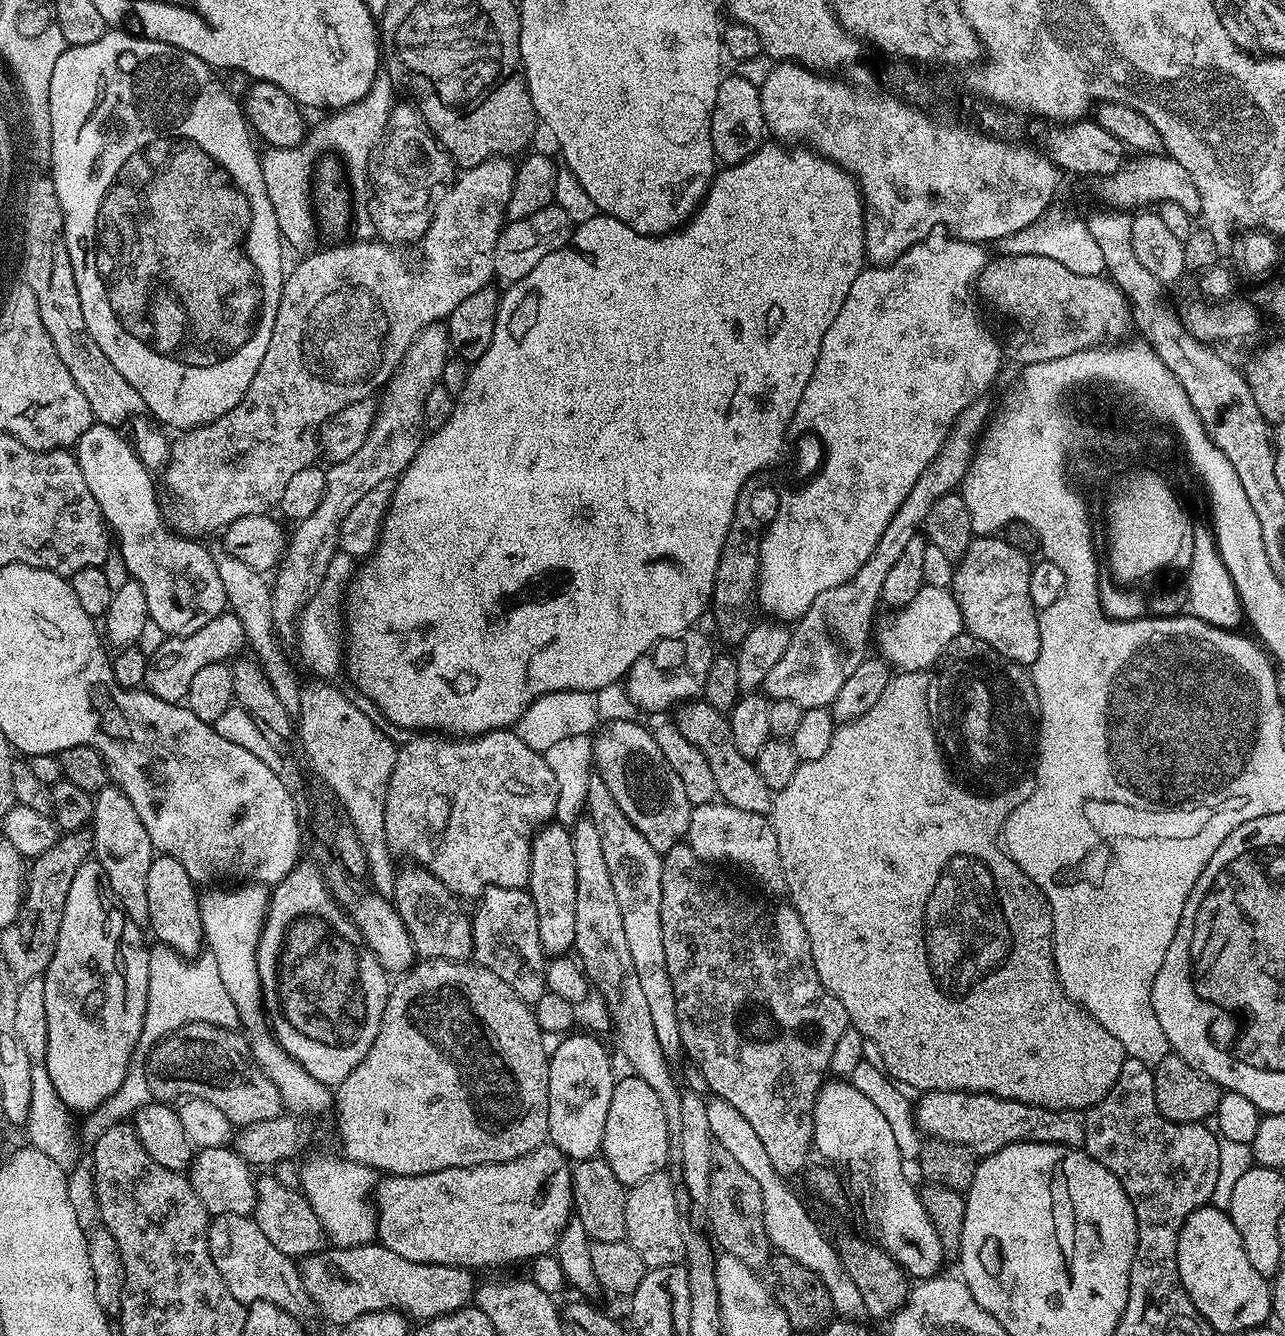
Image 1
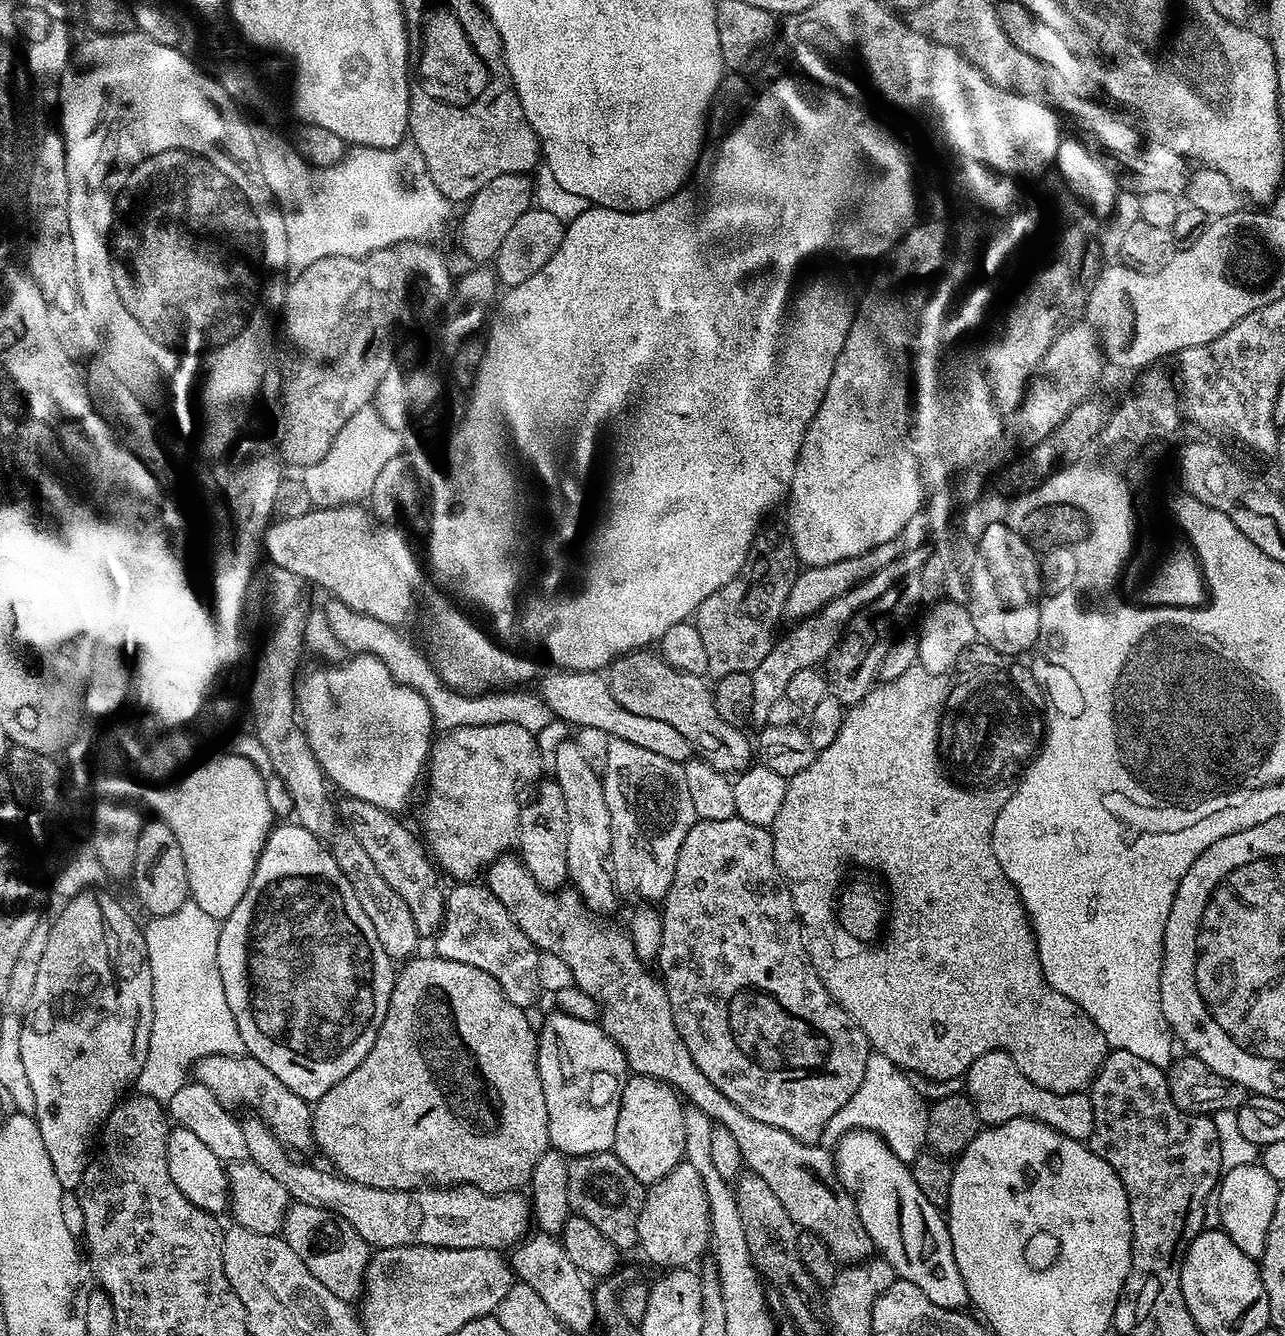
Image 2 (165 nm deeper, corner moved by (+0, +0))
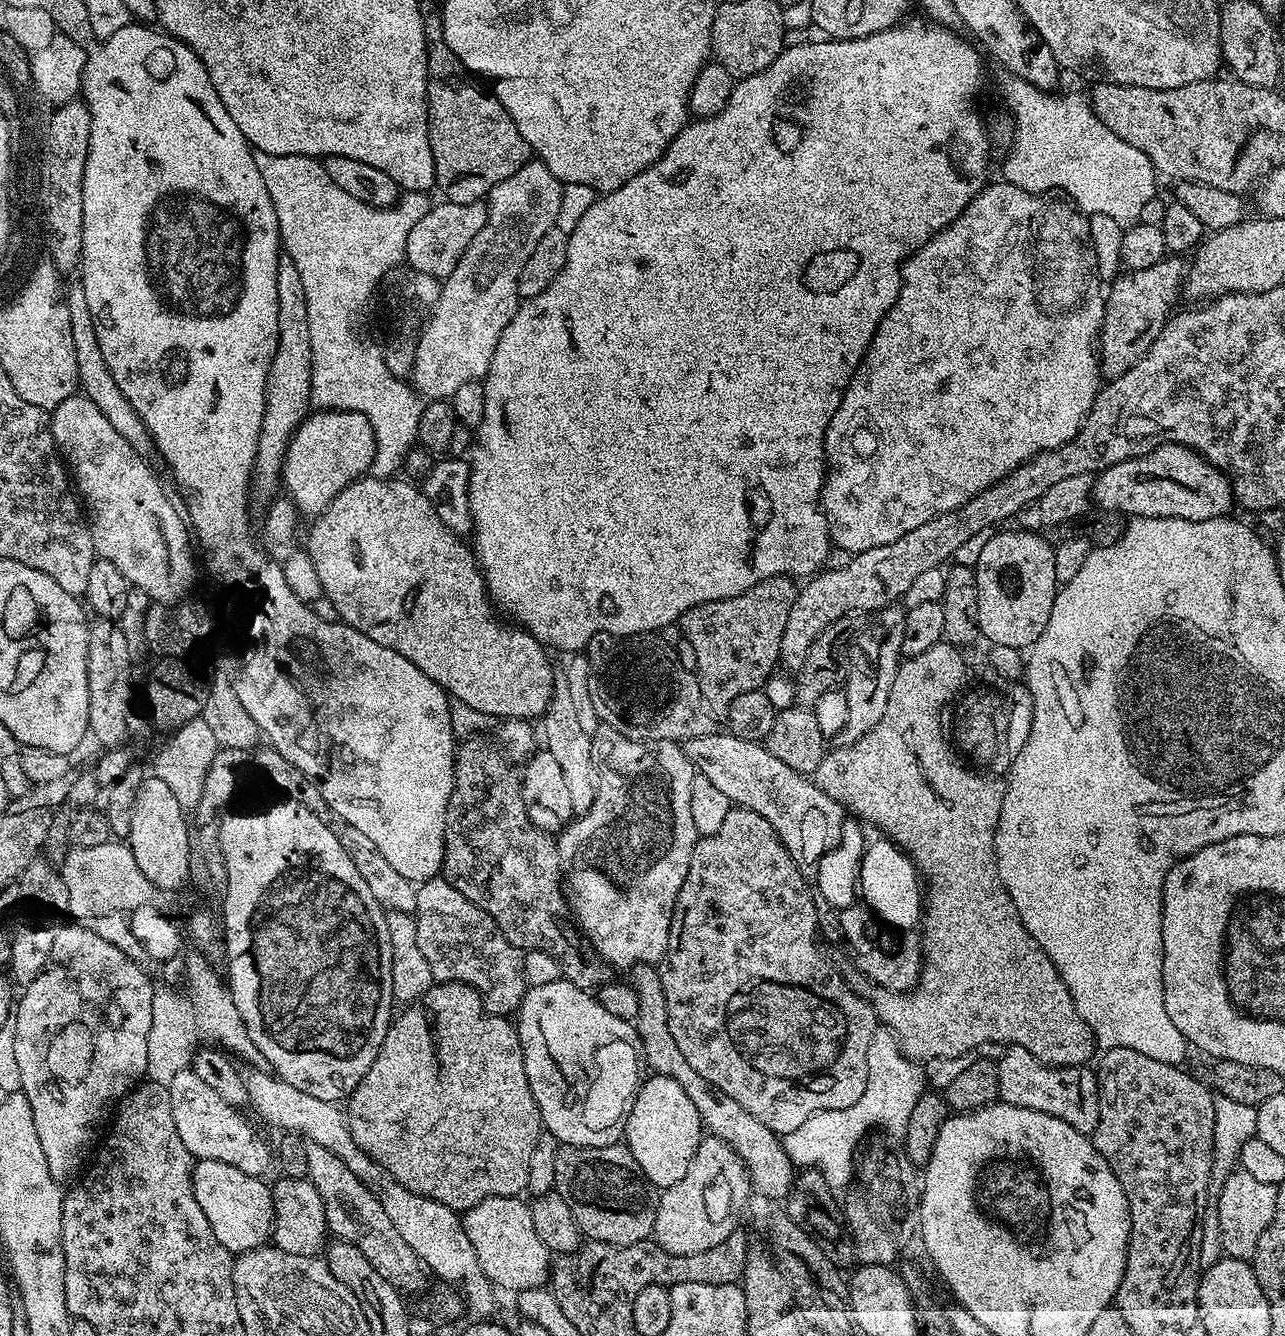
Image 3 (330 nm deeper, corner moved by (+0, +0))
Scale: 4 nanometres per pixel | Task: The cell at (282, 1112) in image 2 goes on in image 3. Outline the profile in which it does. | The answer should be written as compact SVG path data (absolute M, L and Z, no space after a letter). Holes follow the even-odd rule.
M313 1143L308 1144L308 1154L310 1179L324 1199L329 1233L335 1239L350 1242L350 1246L358 1246L370 1266L374 1266L374 1270L378 1270L378 1274L382 1274L382 1278L402 1294L422 1291L426 1269L414 1250L406 1246L386 1210L382 1210L382 1202L378 1202L376 1192L366 1187L350 1166L338 1158L338 1154L330 1154L330 1150Z

